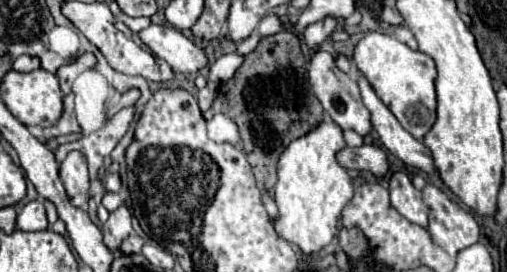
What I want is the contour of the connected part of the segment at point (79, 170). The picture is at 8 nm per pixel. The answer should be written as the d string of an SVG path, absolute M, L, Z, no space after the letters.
M69 153L59 167L59 177L65 185L67 197L75 207L83 207L89 201L89 173L83 153Z

